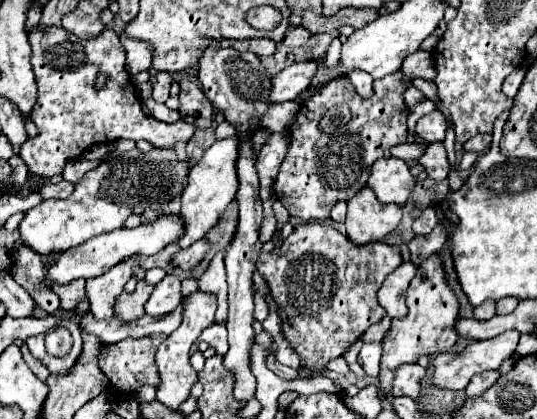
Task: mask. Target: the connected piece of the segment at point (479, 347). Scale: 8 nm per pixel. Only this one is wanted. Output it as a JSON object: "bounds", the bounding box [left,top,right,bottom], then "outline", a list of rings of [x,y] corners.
{"bounds":[433,330,519,390],"outline":[[[505,330],[503,334],[491,338],[491,340],[479,340],[479,342],[473,342],[471,346],[467,346],[465,350],[461,350],[459,354],[455,352],[445,352],[445,354],[439,354],[435,358],[435,374],[433,374],[433,382],[441,388],[451,388],[451,390],[465,390],[467,384],[471,382],[471,378],[475,374],[483,374],[485,370],[499,370],[501,362],[511,358],[511,354],[515,352],[517,348],[517,342],[519,342],[519,334],[515,330]]]}

